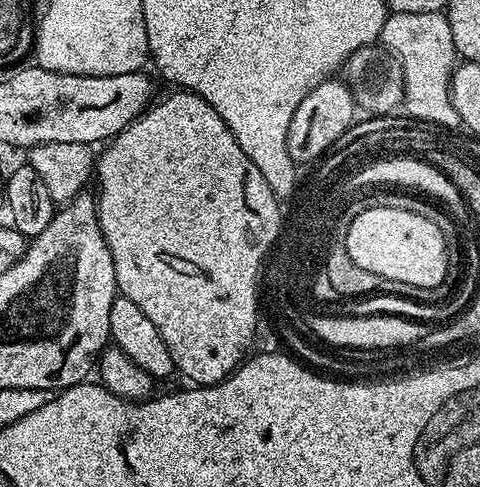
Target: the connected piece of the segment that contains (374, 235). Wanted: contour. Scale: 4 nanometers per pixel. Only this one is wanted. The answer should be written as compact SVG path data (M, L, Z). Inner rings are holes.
M381 208L362 211L349 226L349 258L381 278L405 282L410 288L432 288L444 283L447 274L447 239L429 218L407 209Z

